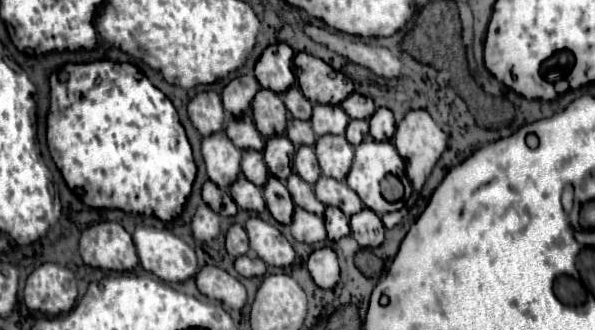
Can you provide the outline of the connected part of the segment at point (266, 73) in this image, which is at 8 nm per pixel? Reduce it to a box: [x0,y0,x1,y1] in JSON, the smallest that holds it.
[255,44,295,94]

